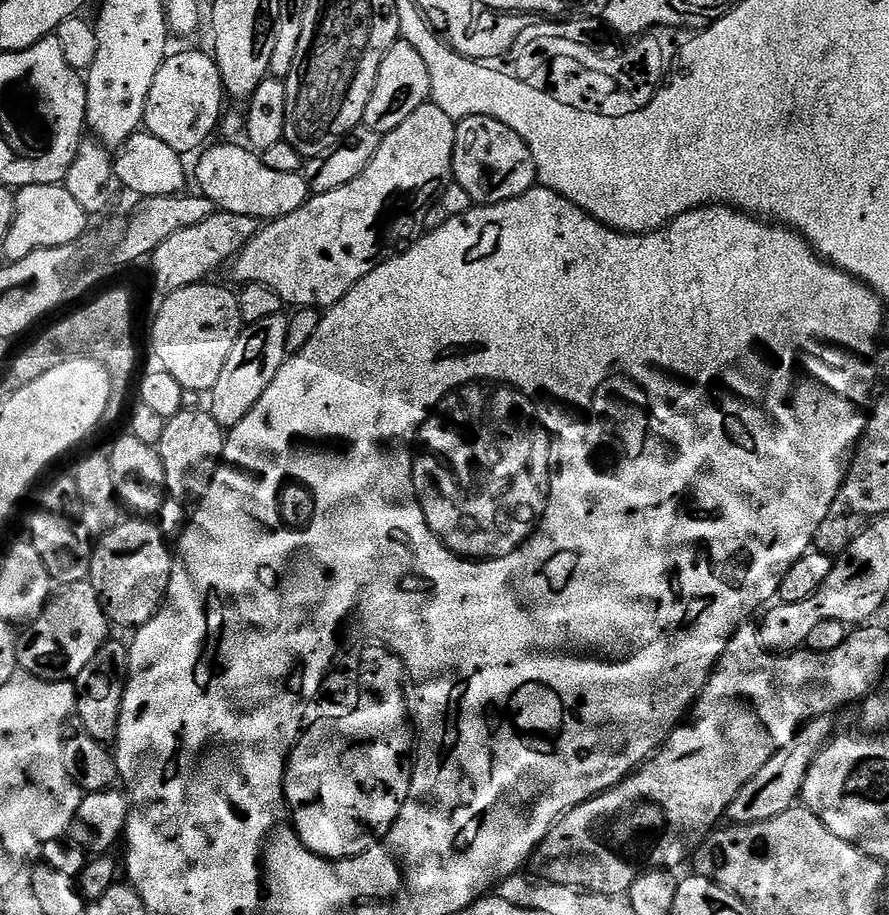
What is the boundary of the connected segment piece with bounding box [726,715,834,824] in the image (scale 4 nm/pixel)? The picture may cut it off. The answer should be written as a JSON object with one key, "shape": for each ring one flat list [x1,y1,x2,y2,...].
{"shape":[[831,715,819,716,803,725,800,733,790,738,790,743,782,746,782,750,778,750,778,754,774,754,774,758,770,758,770,762,766,762,766,766,762,766,762,770,758,770,758,774,754,774,754,778,750,778,750,782,746,782,742,790,738,790,738,798,734,798,734,802,730,802,728,807,727,819,732,824,766,822,766,818,774,818,793,808,801,799,806,774,814,758,834,735,832,719]]}

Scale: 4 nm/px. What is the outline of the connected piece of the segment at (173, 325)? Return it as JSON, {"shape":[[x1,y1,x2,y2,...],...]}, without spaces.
{"shape":[[213,282,191,284,177,292,167,293,156,312,156,321,152,324,152,352,156,355,155,363,166,370,178,381,185,392,211,393,214,382,222,374,222,366,226,366,226,358,230,358,230,350,234,350,234,342,238,342,238,334,242,327,240,319,240,301,235,291,219,288]]}

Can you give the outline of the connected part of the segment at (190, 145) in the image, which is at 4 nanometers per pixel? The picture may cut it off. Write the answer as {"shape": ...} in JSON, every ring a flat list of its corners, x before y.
{"shape":[[180,52,177,56,172,54,165,59,164,64,158,70,154,78,154,86,150,86,150,94,146,98,143,127,154,138,166,142,166,146,170,146,175,152,187,154,187,152,194,151,195,153,209,143,208,135,215,128,217,131,222,120,222,113,226,108,224,100,226,101,224,83,215,59,209,53,208,56,204,52]]}

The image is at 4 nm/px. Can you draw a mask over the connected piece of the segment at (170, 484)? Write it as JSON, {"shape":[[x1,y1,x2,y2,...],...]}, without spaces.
{"shape":[[200,406,183,408,181,412,164,421,158,451,162,458,162,470,166,474,164,487,171,499,196,502,208,493,216,469,222,463,225,439,225,429,214,422,211,412]]}

